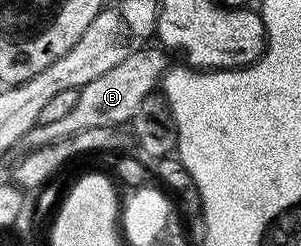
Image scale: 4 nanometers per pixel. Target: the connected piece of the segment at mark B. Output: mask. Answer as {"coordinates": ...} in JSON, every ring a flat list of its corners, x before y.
{"coordinates":[[144,47,133,51,129,59,117,63,105,75,93,79,93,83,85,83,85,87,79,90,77,104,61,119,53,123,39,123,23,136,21,145,24,150,40,149,46,145,52,145,58,141,69,139,81,131,93,131,94,129,114,130,115,125,125,126,132,120,141,101,146,96,154,94,157,86,162,82,164,73,169,68,168,54,162,48]]}

